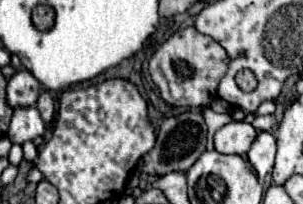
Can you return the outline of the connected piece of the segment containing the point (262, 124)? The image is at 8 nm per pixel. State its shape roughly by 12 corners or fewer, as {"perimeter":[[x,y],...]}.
{"perimeter":[[272,114],[255,117],[257,131],[273,131],[277,121]]}

